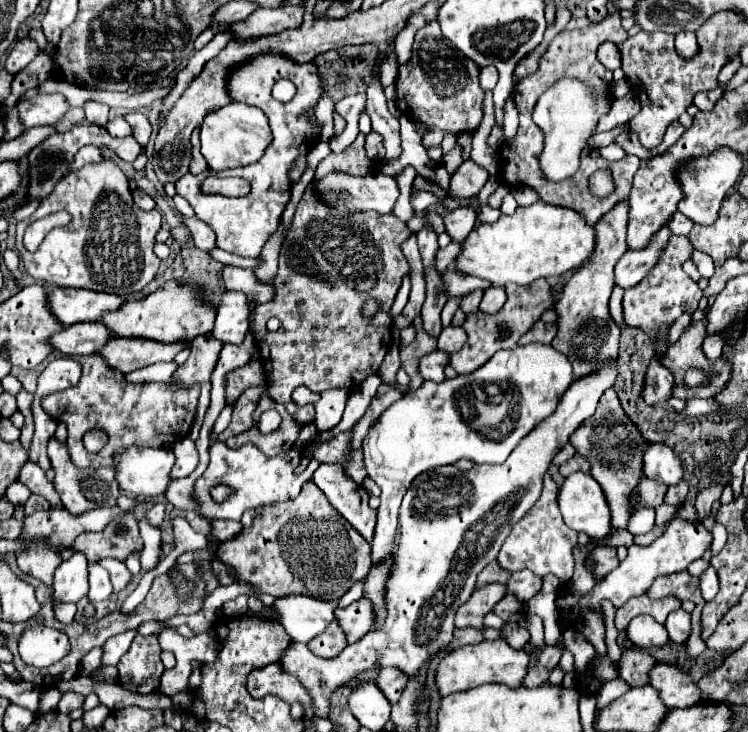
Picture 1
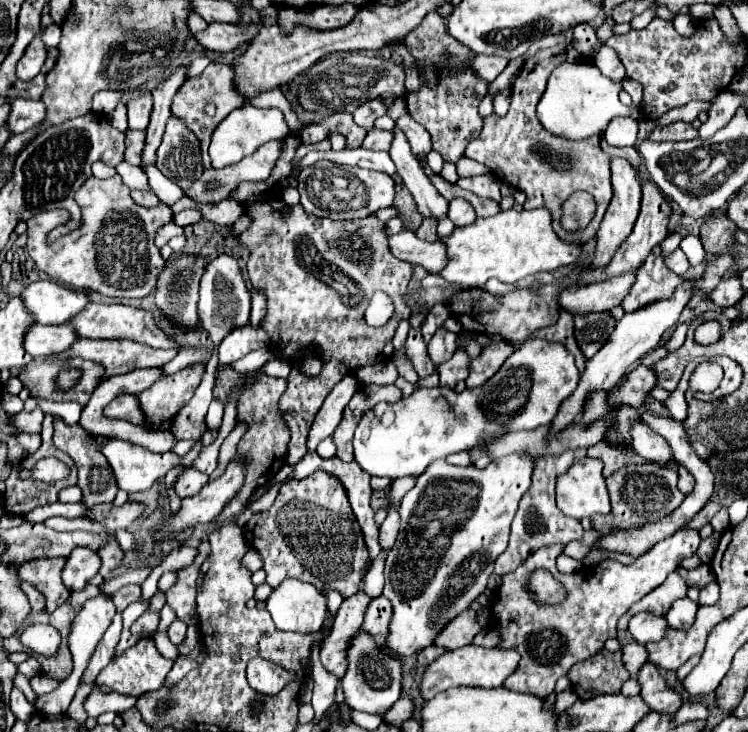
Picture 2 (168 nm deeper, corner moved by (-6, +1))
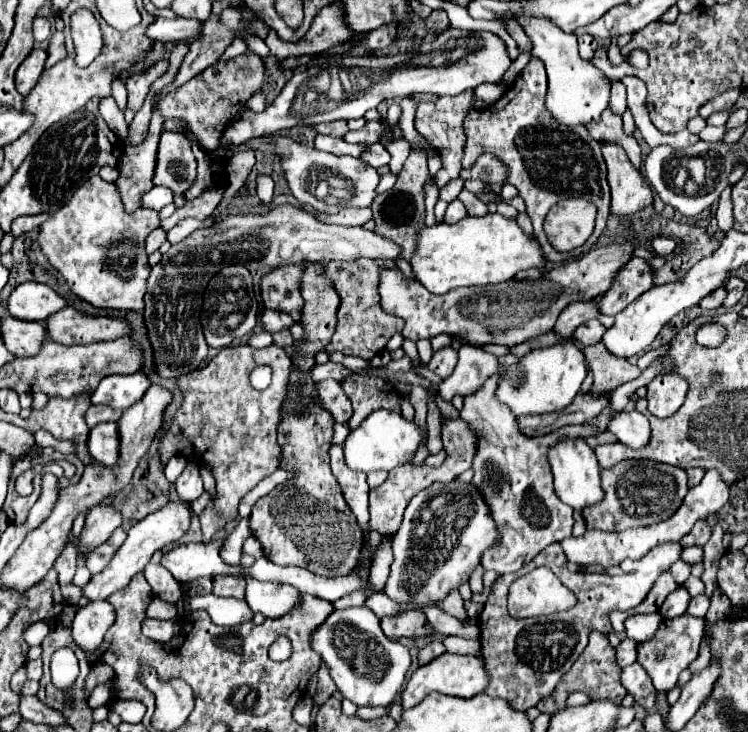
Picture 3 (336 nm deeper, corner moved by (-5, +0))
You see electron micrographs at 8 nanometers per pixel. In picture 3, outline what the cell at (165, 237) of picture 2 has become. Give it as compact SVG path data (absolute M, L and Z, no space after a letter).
M161 228L153 230L153 232L147 236L147 240L145 240L145 252L147 252L147 254L153 254L155 250L159 250L159 246L161 246L165 240L167 240L167 238L165 238L165 232L163 232Z

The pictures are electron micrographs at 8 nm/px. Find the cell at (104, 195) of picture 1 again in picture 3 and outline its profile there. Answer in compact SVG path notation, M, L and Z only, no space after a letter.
M93 176L81 188L75 190L73 198L63 208L59 208L59 212L55 212L47 222L41 224L39 244L43 248L43 254L63 274L71 292L77 298L97 308L131 312L131 310L143 310L145 282L151 272L151 266L147 264L147 254L145 254L145 238L157 226L159 226L157 212L149 208L139 208L133 214L125 214L117 186L111 182L105 182L101 176Z

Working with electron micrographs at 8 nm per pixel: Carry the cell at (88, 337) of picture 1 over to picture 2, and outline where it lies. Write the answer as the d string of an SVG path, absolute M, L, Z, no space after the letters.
M72 323L64 325L34 325L24 337L24 349L32 357L58 355L76 343L78 335Z

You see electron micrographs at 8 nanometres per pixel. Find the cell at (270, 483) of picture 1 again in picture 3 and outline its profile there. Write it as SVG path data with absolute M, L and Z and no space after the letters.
M169 502L161 510L149 514L143 520L139 520L137 524L133 524L129 528L129 532L127 532L125 542L115 552L115 556L111 558L107 568L103 572L99 572L99 574L93 574L89 584L83 586L83 596L87 600L91 600L91 602L93 600L107 600L113 592L125 588L131 582L131 578L145 568L145 564L151 560L155 550L161 550L165 546L175 544L187 532L189 520L191 520L191 508L189 508L187 502Z

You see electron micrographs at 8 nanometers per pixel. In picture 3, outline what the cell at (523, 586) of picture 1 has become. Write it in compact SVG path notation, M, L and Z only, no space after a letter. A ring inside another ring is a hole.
M677 542L673 544L661 544L655 546L647 556L641 560L623 560L621 562L621 576L611 574L589 574L589 572L569 572L565 566L563 552L559 544L551 544L531 564L527 564L523 570L499 576L493 584L493 592L489 600L483 606L483 612L479 614L479 628L481 628L481 652L485 658L485 670L489 674L489 686L485 688L485 694L491 694L495 698L503 698L511 704L511 708L519 708L521 712L535 706L541 698L549 696L561 676L573 666L573 662L579 658L579 654L587 646L587 636L593 630L599 630L601 634L611 632L609 612L611 610L631 610L643 602L647 592L651 590L657 576L667 572L675 560L681 556L681 546ZM547 566L575 596L577 606L567 612L539 616L531 620L513 620L507 612L507 590L515 576L525 576L527 572Z

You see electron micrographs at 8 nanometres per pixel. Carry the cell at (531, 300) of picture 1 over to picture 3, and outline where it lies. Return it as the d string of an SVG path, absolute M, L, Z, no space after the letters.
M491 376L483 388L479 388L475 394L465 396L465 406L461 410L461 418L469 424L469 428L477 436L477 452L471 464L475 488L483 492L483 500L487 500L487 506L491 508L491 518L495 520L495 526L499 528L499 542L487 552L483 552L483 568L495 570L499 576L517 572L525 564L529 564L543 548L547 548L553 542L559 542L567 536L571 536L573 528L573 510L563 504L553 490L551 480L551 466L547 462L547 448L553 446L559 436L561 438L585 438L585 434L599 434L599 428L593 424L581 424L581 426L565 426L561 430L555 430L547 436L539 438L525 438L517 430L513 412L499 404L495 396L497 380Z

